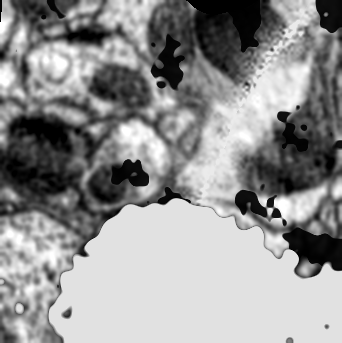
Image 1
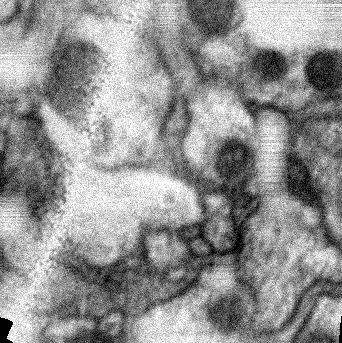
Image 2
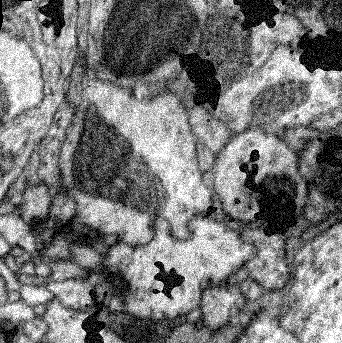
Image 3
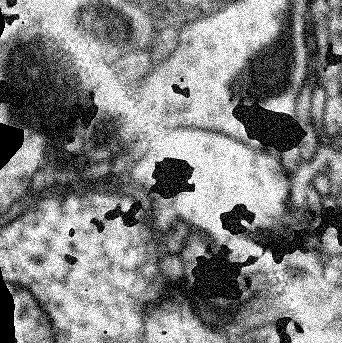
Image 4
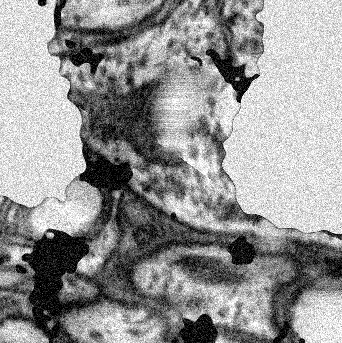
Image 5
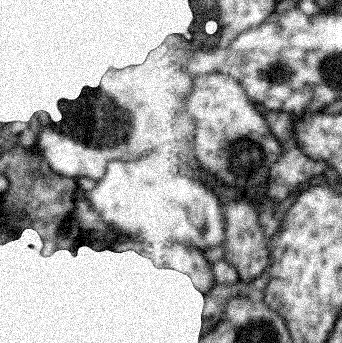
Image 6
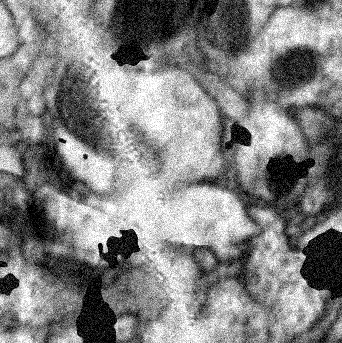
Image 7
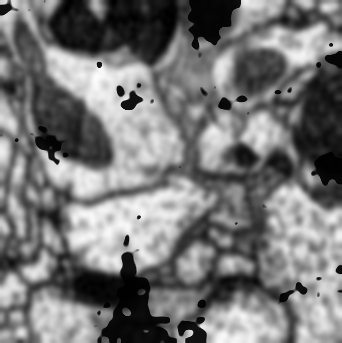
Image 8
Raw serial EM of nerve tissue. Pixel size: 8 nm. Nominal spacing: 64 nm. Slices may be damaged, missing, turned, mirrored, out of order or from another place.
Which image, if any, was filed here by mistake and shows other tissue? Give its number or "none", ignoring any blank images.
5

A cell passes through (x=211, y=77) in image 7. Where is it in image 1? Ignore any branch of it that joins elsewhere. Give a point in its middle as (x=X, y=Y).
(x=171, y=128)

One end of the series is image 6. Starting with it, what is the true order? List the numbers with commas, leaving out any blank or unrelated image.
6, 2, 7, 3, 1, 8, 4

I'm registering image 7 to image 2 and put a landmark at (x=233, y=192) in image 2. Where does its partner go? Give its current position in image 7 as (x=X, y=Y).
(x=285, y=208)

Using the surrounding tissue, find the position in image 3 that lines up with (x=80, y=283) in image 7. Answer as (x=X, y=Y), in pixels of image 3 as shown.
(x=144, y=339)

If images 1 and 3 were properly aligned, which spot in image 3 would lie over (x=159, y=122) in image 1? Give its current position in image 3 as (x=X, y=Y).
(x=230, y=138)

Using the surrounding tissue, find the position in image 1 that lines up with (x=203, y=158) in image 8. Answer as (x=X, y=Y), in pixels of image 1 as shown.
(x=156, y=184)

